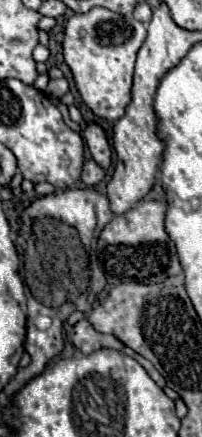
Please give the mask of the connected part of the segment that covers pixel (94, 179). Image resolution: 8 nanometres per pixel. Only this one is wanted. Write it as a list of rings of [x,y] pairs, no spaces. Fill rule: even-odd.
[[[88,159],[88,161],[84,163],[84,169],[82,169],[82,181],[84,181],[86,185],[94,187],[94,185],[98,185],[102,179],[104,179],[104,171],[102,171],[92,159]]]

